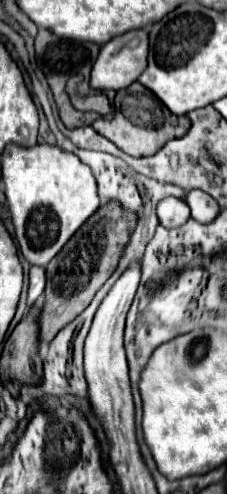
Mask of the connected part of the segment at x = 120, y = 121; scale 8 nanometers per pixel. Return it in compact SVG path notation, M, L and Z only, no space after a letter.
M120 112L112 120L96 120L94 130L114 142L122 152L130 156L154 156L168 140L180 138L190 128L188 116L178 116L176 120L166 120L160 128L142 128L126 120Z

